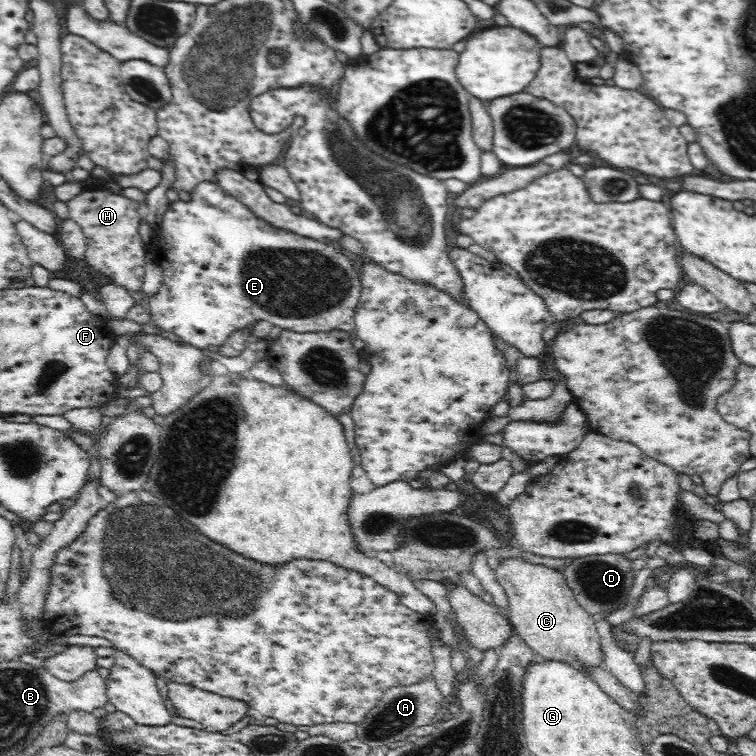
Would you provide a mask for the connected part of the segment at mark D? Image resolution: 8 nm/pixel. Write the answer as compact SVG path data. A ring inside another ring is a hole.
M594 555L578 558L570 566L561 569L565 584L573 592L573 598L582 608L593 614L612 614L624 608L630 601L630 592L636 582L637 570L624 555Z

